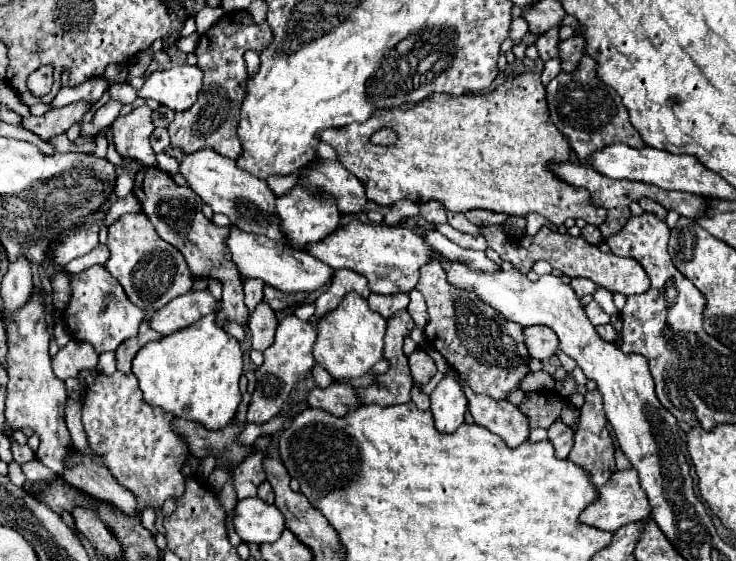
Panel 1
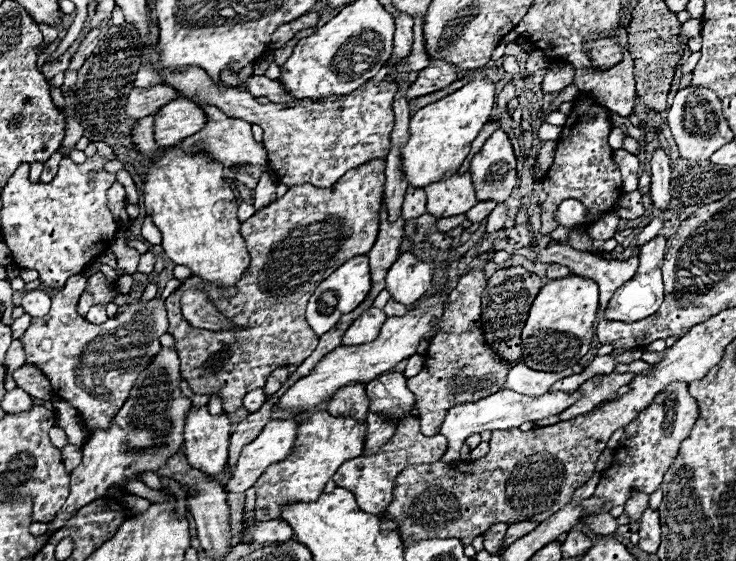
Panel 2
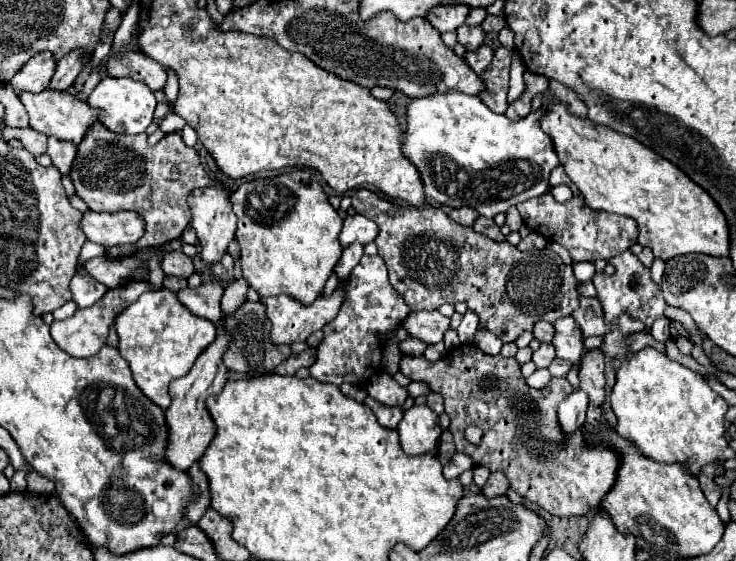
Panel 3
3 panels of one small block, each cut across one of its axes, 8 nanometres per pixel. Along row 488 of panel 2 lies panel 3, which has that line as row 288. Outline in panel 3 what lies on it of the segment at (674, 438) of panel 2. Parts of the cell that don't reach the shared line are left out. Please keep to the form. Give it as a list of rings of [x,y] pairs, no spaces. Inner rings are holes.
[[[622,252],[616,258],[610,258],[610,264],[614,264],[616,272],[612,276],[606,276],[604,272],[596,272],[592,278],[592,284],[596,286],[598,292],[598,300],[604,308],[606,314],[606,322],[614,322],[622,312],[634,316],[636,320],[642,320],[646,324],[644,332],[650,332],[650,326],[656,318],[662,318],[666,302],[662,300],[662,292],[658,290],[658,286],[652,282],[650,278],[650,270],[642,268],[642,262],[630,252]],[[632,282],[638,282],[638,286],[632,286]]]

